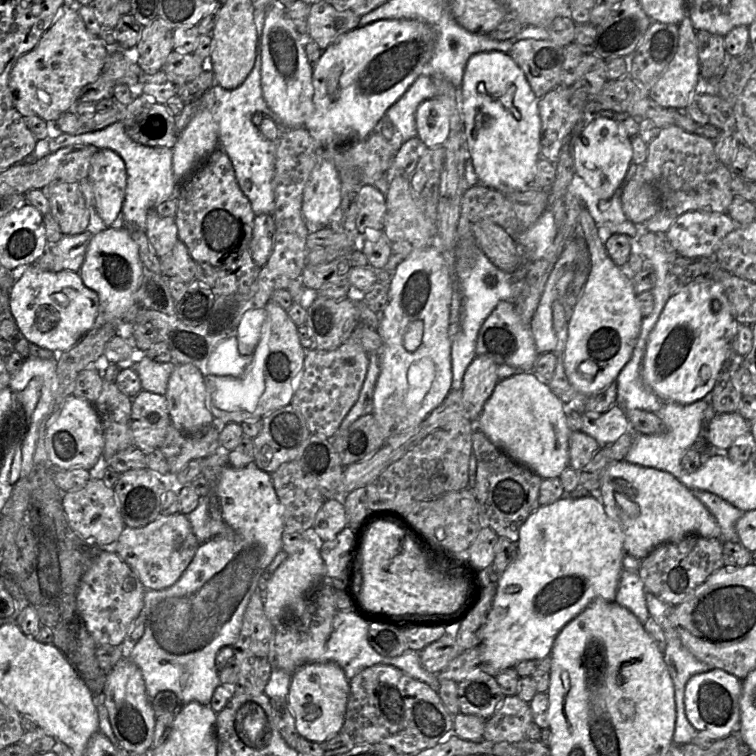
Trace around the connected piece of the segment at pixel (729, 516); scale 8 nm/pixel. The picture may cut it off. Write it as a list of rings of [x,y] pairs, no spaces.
[[[697,490],[692,493],[716,519],[721,529],[721,539],[723,541],[738,542],[735,525],[744,512],[708,491]]]

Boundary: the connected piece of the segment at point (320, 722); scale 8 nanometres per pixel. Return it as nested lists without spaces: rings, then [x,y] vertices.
[[[308,662],[292,674],[287,700],[300,736],[323,743],[341,732],[349,696],[349,684],[350,681],[343,669],[335,662]]]

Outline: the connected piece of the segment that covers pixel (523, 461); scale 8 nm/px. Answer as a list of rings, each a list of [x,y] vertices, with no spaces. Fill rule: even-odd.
[[[520,371],[496,385],[476,420],[476,428],[515,462],[531,469],[543,479],[560,477],[570,465],[569,438],[571,431],[566,420],[566,405],[553,393],[549,383],[540,380],[532,371]]]

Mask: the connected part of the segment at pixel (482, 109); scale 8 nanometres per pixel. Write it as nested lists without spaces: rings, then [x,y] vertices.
[[[476,53],[466,64],[461,95],[467,144],[479,183],[502,193],[532,185],[541,157],[541,118],[539,99],[523,70],[509,53]]]

